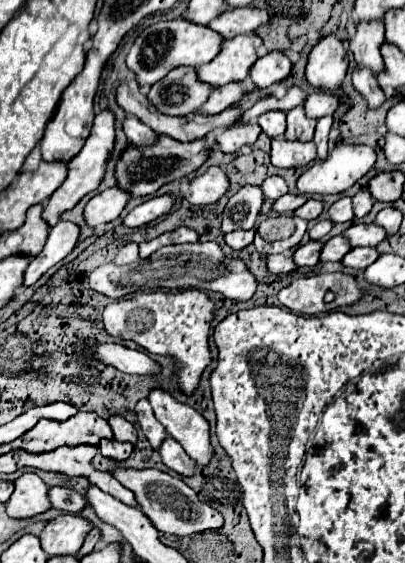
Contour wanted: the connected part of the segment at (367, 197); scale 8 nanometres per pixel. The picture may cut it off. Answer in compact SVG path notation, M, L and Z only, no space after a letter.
M368 189L358 191L358 193L352 197L352 201L354 201L354 213L356 213L358 219L362 219L364 215L368 215L370 209L372 209L372 205L374 205L374 197L370 195Z

